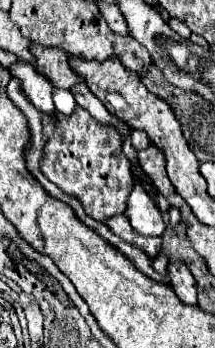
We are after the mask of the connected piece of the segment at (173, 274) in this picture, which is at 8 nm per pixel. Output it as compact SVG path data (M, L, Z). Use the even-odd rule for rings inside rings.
M173 261L169 263L167 271L169 271L169 283L173 291L177 293L177 297L187 305L195 305L197 303L197 283L189 267L183 261Z

